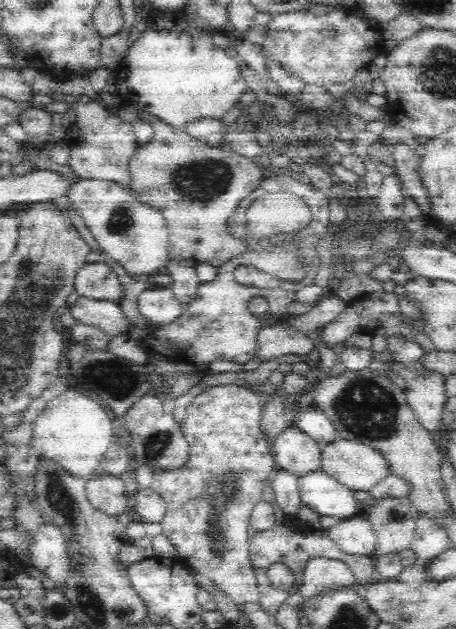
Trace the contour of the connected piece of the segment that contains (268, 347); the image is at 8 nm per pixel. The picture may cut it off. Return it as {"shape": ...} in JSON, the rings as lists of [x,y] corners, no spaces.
{"shape":[[[285,323],[258,330],[253,358],[272,360],[284,354],[304,355],[315,350],[316,343],[304,332],[296,332]]]}

